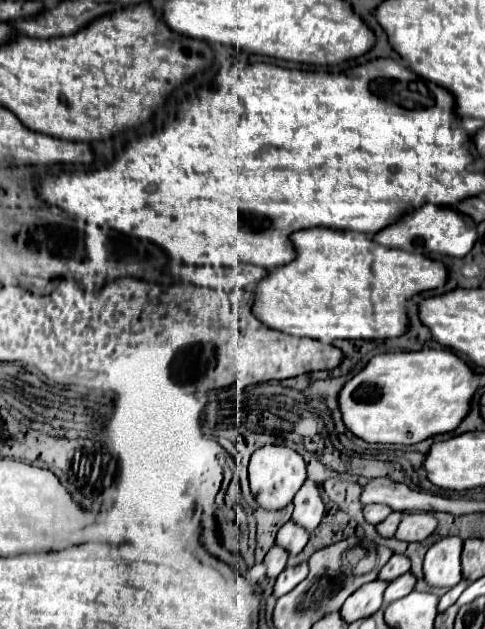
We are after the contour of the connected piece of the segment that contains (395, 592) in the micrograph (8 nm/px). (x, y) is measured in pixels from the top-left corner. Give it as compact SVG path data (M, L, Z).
M405 573L403 577L397 577L385 589L385 605L409 595L413 591L413 587L415 587L415 577L411 573Z

